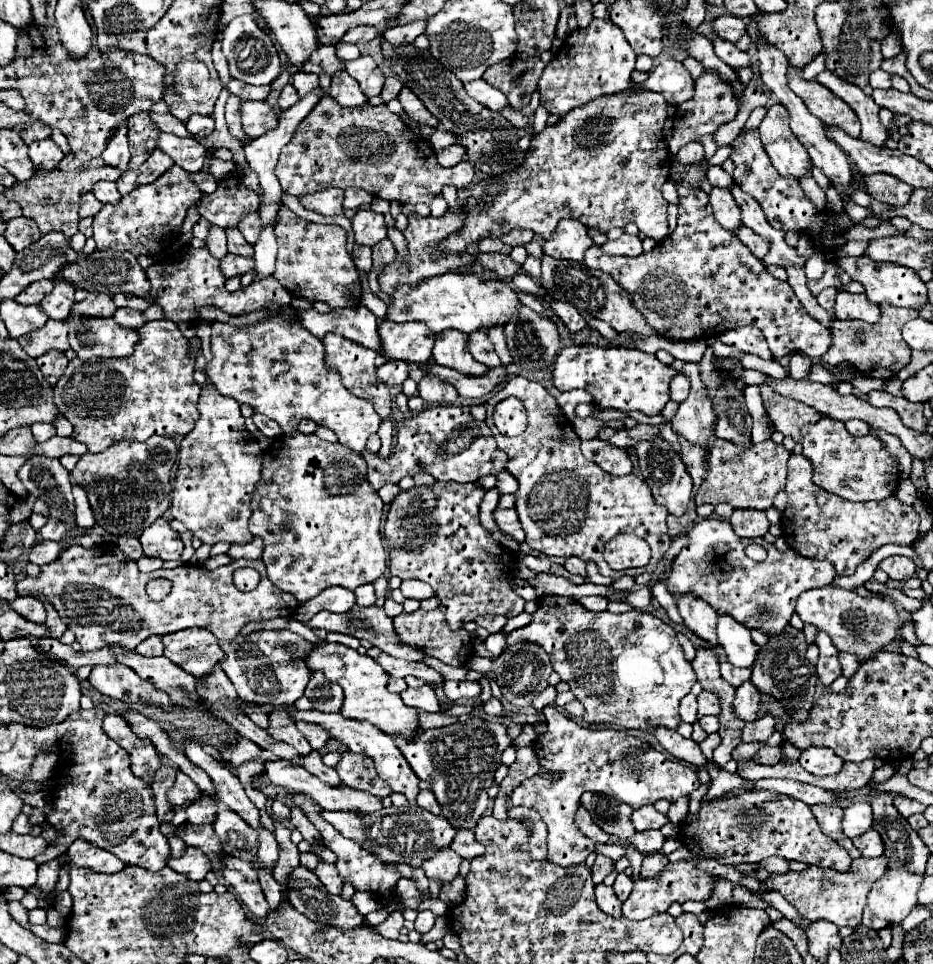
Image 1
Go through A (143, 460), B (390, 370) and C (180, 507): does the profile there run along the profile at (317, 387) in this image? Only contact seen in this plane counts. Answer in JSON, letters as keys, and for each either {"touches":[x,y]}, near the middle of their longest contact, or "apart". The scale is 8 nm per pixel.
{"A":"apart","B":"apart","C":{"touches":[223,394]}}

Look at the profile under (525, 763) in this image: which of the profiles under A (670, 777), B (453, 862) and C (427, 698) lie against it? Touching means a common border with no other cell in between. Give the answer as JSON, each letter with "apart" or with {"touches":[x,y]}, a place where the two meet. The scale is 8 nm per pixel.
{"A":{"touches":[521,782]},"B":"apart","C":"apart"}

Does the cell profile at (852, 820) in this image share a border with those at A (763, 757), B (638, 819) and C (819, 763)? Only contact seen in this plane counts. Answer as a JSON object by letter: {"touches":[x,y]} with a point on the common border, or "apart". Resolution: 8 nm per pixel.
{"A":"apart","B":"apart","C":"apart"}

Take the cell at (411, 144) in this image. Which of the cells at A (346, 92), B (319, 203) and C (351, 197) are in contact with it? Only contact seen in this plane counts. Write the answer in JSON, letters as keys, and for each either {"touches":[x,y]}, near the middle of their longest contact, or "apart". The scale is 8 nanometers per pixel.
{"A":{"touches":[344,106]},"B":{"touches":[322,190]},"C":{"touches":[361,188]}}

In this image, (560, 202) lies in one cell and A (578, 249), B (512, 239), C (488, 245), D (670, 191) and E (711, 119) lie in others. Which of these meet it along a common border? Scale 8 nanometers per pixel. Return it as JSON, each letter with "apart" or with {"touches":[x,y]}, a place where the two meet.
{"A":{"touches":[568,218]},"B":{"touches":[518,229]},"C":{"touches":[487,238]},"D":{"touches":[662,193]},"E":{"touches":[668,148]}}

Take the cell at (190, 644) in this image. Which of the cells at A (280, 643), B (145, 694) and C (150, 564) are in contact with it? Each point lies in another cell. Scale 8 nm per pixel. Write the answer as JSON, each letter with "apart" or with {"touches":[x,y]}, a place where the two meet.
{"A":{"touches":[221,651]},"B":"apart","C":"apart"}

